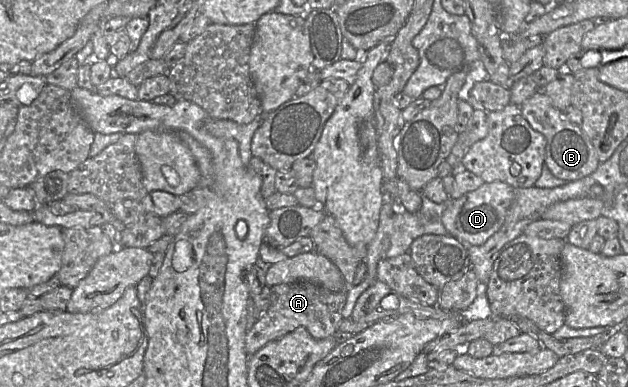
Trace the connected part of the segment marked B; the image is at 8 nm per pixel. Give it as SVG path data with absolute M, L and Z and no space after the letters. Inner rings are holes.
M537 91L520 107L531 127L545 136L545 165L555 177L571 182L584 178L597 169L600 162L587 135L580 126L571 123L564 113L553 105L544 91Z

